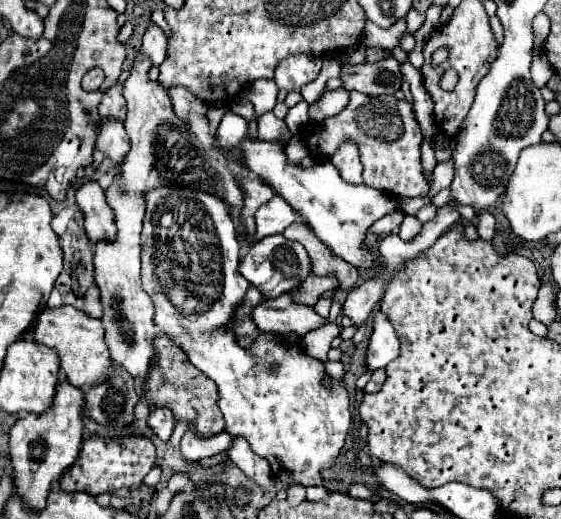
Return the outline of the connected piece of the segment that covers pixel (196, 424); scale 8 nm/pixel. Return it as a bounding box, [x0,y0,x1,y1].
[139,336,225,438]

